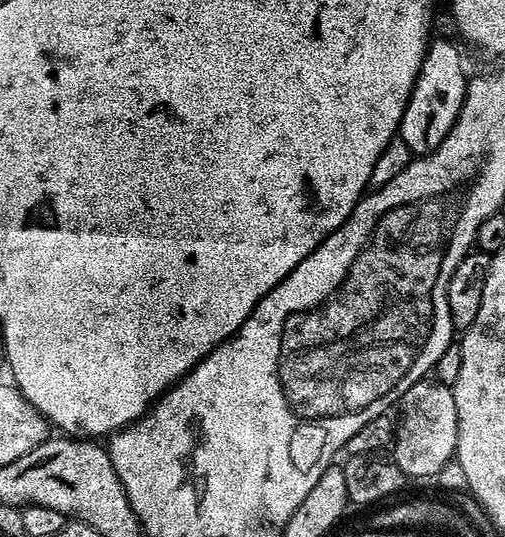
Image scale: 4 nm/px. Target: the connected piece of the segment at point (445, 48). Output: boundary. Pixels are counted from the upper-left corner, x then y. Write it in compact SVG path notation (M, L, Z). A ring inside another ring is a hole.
M432 40L399 124L398 136L410 147L412 154L432 153L445 135L449 135L465 103L468 80L469 73L463 70L463 57L458 47L451 41Z

